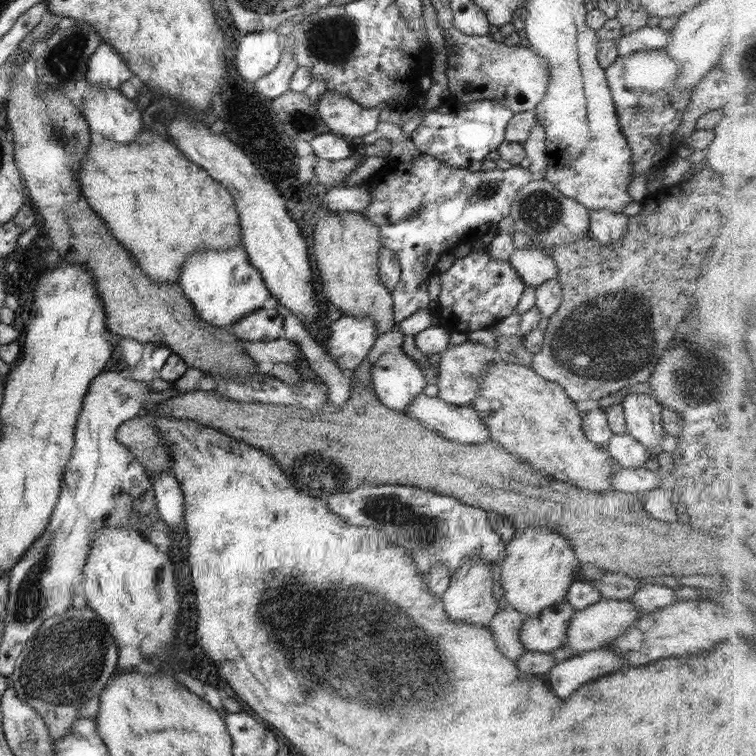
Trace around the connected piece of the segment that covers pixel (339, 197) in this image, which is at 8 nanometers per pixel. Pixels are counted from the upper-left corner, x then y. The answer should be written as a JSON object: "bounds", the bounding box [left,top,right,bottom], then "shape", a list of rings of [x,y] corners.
{"bounds":[316,184,370,212],"shape":[[[362,184],[355,186],[339,185],[324,193],[322,201],[316,208],[331,211],[362,212],[370,207],[370,190]]]}

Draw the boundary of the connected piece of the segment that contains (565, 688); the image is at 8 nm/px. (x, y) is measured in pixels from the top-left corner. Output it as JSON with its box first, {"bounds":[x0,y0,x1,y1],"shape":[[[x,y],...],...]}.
{"bounds":[543,646,623,698],"shape":[[[604,646],[600,650],[582,652],[578,656],[560,661],[543,677],[559,697],[566,698],[582,684],[596,680],[600,676],[623,671],[622,667],[622,654]]]}

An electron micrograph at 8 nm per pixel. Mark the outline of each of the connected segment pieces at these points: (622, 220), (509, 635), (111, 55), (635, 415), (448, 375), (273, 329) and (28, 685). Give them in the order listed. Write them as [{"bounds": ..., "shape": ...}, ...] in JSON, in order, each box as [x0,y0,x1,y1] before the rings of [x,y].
[{"bounds":[589,209,629,246],"shape":[[[610,209],[589,210],[589,218],[589,235],[604,246],[620,242],[628,232],[629,218],[622,212]]]},{"bounds":[489,604,526,661],"shape":[[[504,604],[502,610],[490,621],[489,628],[492,631],[492,638],[496,640],[496,646],[510,660],[518,661],[526,652],[519,638],[524,621],[525,614],[521,614],[508,604]]]},{"bounds":[85,41,135,89],"shape":[[[102,41],[99,45],[87,61],[85,79],[87,83],[101,88],[119,89],[120,84],[135,74],[109,44]]]},{"bounds":[620,391,666,454],"shape":[[[627,391],[626,395],[620,399],[620,403],[625,412],[627,434],[644,447],[654,450],[655,454],[661,452],[660,441],[666,433],[662,423],[663,406],[651,395],[637,394],[632,391]]]},{"bounds":[437,341,500,406],"shape":[[[465,341],[460,345],[448,345],[448,348],[441,352],[440,370],[437,376],[439,387],[438,398],[457,404],[458,406],[472,406],[472,401],[479,395],[481,378],[489,370],[489,366],[500,360],[499,354],[492,347],[486,346],[477,341]]]},{"bounds":[229,298,284,342],"shape":[[[270,298],[258,311],[244,315],[229,330],[241,341],[262,342],[279,339],[284,334],[284,313],[276,307],[276,299]]]},{"bounds":[11,607,119,738],"shape":[[[70,607],[66,612],[46,619],[32,639],[27,642],[21,656],[16,659],[14,673],[11,676],[12,687],[16,689],[18,698],[22,698],[40,714],[50,734],[54,738],[55,736],[61,738],[70,732],[73,723],[79,719],[80,706],[92,698],[99,697],[109,683],[117,668],[118,652],[119,648],[116,647],[116,642],[109,630],[90,607],[84,607],[84,609]]]}]

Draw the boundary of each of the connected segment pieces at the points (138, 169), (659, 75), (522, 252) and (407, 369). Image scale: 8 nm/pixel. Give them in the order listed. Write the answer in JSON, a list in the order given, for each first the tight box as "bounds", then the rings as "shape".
[{"bounds":[78,128,241,282],"shape":[[[146,128],[141,130],[136,141],[126,144],[92,132],[88,152],[78,162],[78,168],[80,188],[88,205],[106,223],[112,237],[130,252],[135,264],[154,282],[177,282],[184,263],[195,252],[224,252],[241,244],[239,214],[230,192],[214,182],[200,166],[190,162],[169,139],[154,135]]]},{"bounds":[604,49,693,177],"shape":[[[664,49],[619,56],[604,70],[620,130],[631,150],[632,175],[654,177],[674,159],[673,136],[685,115],[693,88],[681,91],[674,87],[681,68]]]},{"bounds":[509,246,559,290],"shape":[[[534,246],[516,249],[510,255],[509,261],[520,278],[534,290],[543,282],[556,279],[559,275],[550,253]]]},{"bounds":[371,348,428,412],"shape":[[[402,348],[384,352],[371,365],[371,384],[380,402],[398,412],[406,412],[413,398],[428,386],[421,364]]]}]

